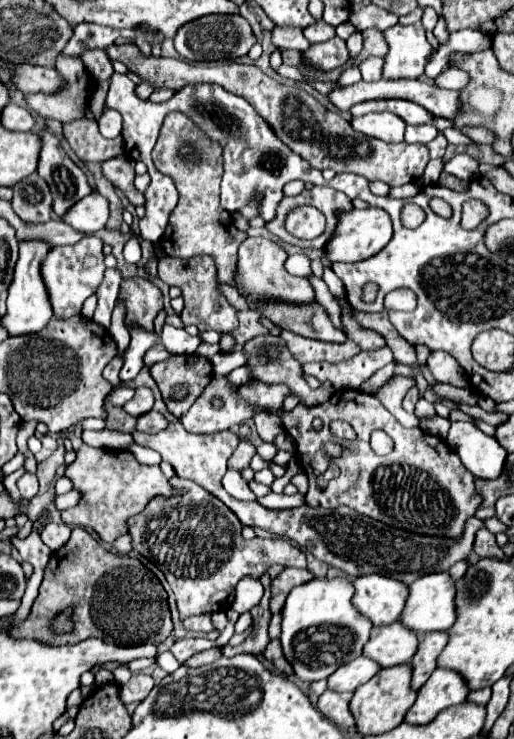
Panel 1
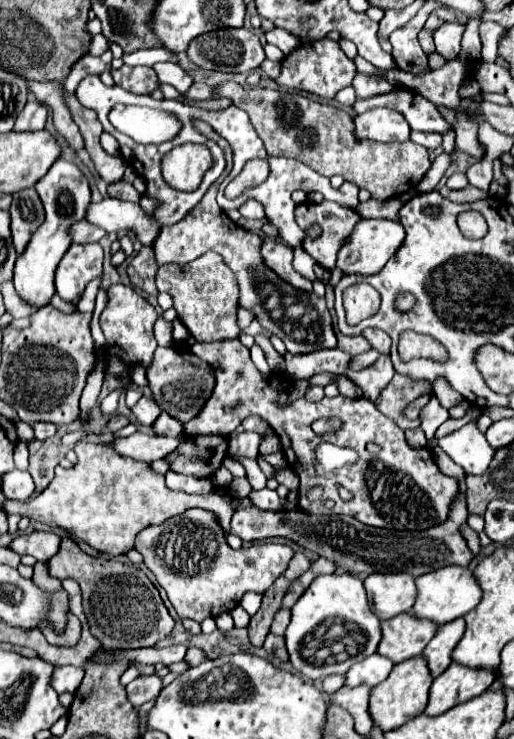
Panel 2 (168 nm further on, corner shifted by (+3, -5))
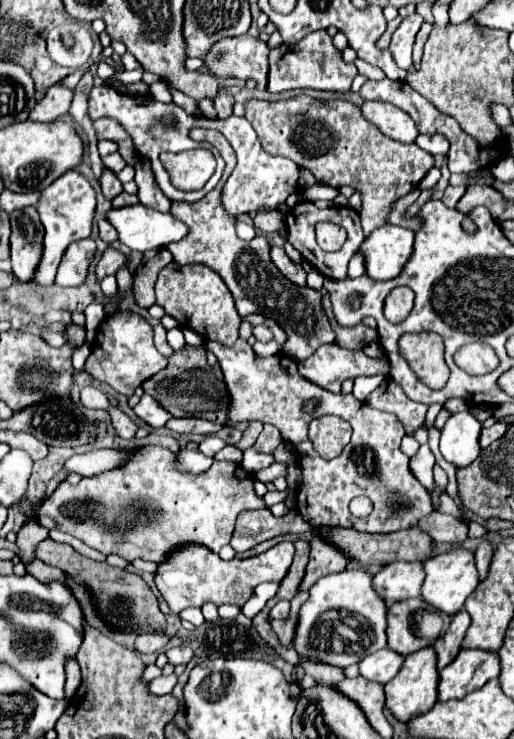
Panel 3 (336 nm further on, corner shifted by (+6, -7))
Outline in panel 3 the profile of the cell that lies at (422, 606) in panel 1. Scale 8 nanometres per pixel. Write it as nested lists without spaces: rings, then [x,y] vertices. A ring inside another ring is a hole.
[[[456,547],[456,549],[444,551],[444,553],[438,553],[430,559],[426,559],[424,569],[426,569],[426,581],[422,585],[424,601],[432,603],[436,609],[442,609],[448,615],[458,613],[464,607],[464,601],[468,599],[468,595],[478,585],[478,571],[476,571],[476,563],[474,563],[474,553],[464,547]]]

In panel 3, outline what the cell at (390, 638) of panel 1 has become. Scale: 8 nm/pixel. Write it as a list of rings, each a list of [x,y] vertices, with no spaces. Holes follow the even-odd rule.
[[[412,597],[404,601],[396,601],[388,609],[388,647],[400,655],[410,655],[418,649],[428,647],[432,641],[422,639],[416,635],[414,629],[414,615],[420,611],[437,611],[443,620],[441,636],[447,631],[451,623],[451,616],[424,603],[422,597]]]

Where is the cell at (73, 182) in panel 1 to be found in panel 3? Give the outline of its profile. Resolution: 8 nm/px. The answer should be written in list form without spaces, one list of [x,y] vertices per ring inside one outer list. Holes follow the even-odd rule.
[[[68,171],[68,175],[62,175],[48,187],[48,191],[42,191],[42,199],[38,205],[38,213],[42,219],[42,225],[46,229],[44,235],[44,259],[40,261],[40,271],[36,271],[36,283],[48,285],[54,283],[56,277],[56,267],[66,251],[66,247],[74,241],[86,239],[92,233],[92,219],[94,219],[94,209],[96,209],[96,193],[90,185],[90,181],[80,175],[78,171]]]

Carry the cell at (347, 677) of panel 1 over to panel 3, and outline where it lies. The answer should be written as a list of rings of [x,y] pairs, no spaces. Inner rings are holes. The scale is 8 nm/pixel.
[[[386,647],[384,651],[376,651],[368,657],[364,657],[360,663],[360,673],[366,679],[378,681],[378,683],[388,683],[392,677],[398,675],[402,663],[404,663],[404,657]]]

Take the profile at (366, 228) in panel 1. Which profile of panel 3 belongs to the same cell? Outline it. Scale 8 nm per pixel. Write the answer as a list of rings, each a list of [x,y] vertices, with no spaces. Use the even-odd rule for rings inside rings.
[[[386,223],[376,229],[360,249],[366,257],[366,275],[376,281],[388,281],[400,275],[404,263],[410,259],[414,231]]]

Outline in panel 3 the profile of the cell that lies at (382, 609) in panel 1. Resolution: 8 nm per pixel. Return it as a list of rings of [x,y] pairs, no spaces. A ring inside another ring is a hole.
[[[418,561],[390,563],[380,573],[374,575],[374,587],[388,605],[400,599],[420,595],[422,583],[424,583],[424,567]]]

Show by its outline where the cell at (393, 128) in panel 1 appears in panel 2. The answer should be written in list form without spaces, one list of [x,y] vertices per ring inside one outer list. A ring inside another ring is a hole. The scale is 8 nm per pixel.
[[[393,109],[365,111],[363,115],[357,115],[353,123],[355,123],[355,135],[359,139],[369,139],[379,143],[407,141],[411,133],[405,117]]]

